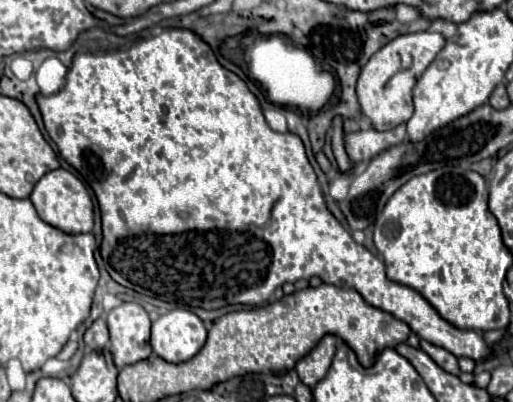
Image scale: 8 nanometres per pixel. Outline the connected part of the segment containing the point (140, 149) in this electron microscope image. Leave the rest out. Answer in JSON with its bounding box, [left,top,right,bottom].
[37,29,489,359]

